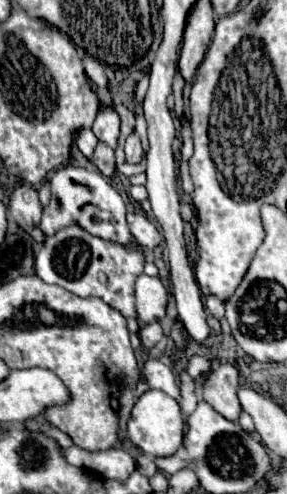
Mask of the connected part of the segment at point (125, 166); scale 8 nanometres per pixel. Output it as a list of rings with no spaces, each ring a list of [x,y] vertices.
[[[146,153],[143,156],[143,160],[140,164],[134,165],[125,162],[121,165],[118,164],[116,165],[116,171],[127,177],[144,172],[145,170],[146,170]]]

